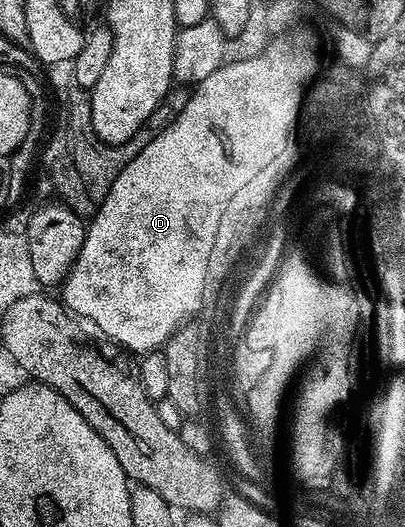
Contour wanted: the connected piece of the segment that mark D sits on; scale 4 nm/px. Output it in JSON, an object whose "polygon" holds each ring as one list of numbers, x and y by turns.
{"polygon":[[296,25,291,29,284,29,273,34,276,36,269,43,265,42,261,52,254,57,247,57,246,60,233,63,221,62,214,69,214,73,210,73,200,83,195,84,193,91,196,92,185,101,184,108,173,117,172,124,169,127,161,126,156,136,146,145,146,149,142,149,142,153,135,155,124,168,116,173,112,178,109,191,105,193,103,199,99,200,95,214,87,220,82,249,62,284,62,290,64,290,62,303,72,314,98,325,98,329,102,329,106,338,111,339,125,352,160,351,164,342,178,328,185,326,191,320,188,319,191,315,195,316,200,311,196,305,196,299,200,299,200,271,204,271,204,251,208,251,208,243,212,243,212,232,218,233,216,212,221,212,220,203,224,203,224,195,232,192,232,187,237,187,240,179,252,175,256,167,264,167,264,163,268,163,268,159,272,159,272,155,280,151,280,143,284,143,284,137,287,134,293,134,294,113,299,112,305,93,321,74,320,47,316,44,316,35,310,28,300,26]]}

